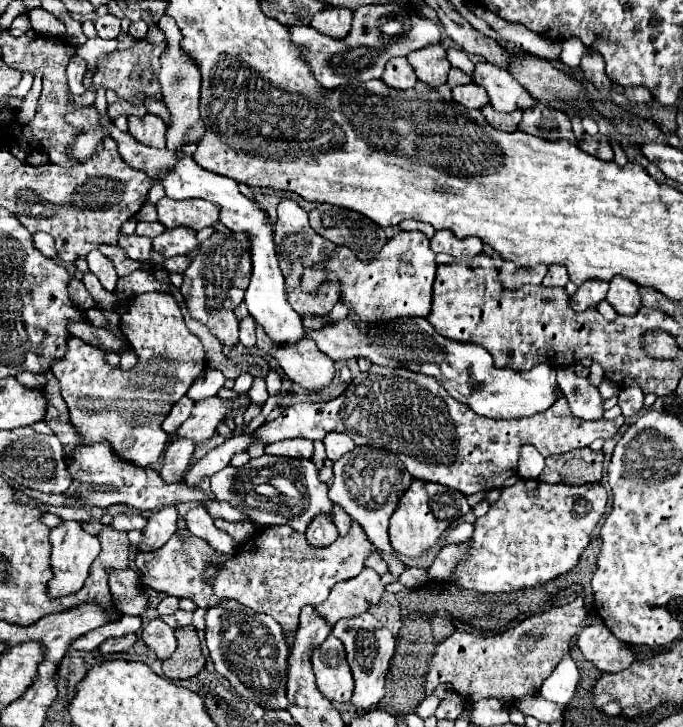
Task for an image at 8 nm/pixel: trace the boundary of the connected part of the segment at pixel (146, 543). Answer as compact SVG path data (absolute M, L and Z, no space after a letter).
M165 506L159 512L151 514L147 526L143 528L143 542L139 542L139 552L159 550L177 530L177 510L173 506Z

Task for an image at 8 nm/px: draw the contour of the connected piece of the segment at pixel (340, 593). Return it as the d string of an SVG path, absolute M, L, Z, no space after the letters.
M365 568L355 578L349 578L349 582L339 582L337 586L333 586L329 598L317 608L317 612L329 624L335 624L337 620L347 616L363 614L369 606L381 600L385 586L395 580L397 578L389 572L385 576L379 576L375 570Z

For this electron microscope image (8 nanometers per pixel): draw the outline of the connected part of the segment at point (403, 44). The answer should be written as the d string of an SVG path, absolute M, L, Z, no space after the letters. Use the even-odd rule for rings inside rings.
M377 4L357 8L353 12L351 32L341 40L319 34L311 26L293 26L289 28L289 34L293 44L305 48L305 62L309 62L317 82L323 88L337 88L341 84L347 84L349 80L381 78L383 68L391 58L407 56L413 50L421 50L425 46L441 42L441 28L435 22L427 20L425 16L419 16L419 12L401 8L399 4ZM389 20L399 20L405 24L397 36L385 36L381 32L381 26Z

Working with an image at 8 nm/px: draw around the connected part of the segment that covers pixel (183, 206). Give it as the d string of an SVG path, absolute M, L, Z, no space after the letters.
M165 196L155 206L157 206L159 222L165 228L187 226L193 230L201 230L219 220L217 206L205 200L171 200Z

